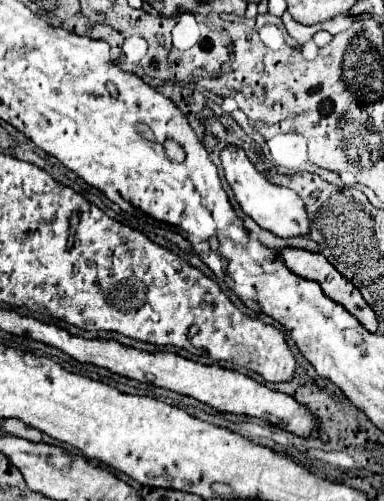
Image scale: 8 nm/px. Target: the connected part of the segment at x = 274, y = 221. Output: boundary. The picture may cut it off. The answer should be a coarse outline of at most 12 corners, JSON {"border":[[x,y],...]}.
{"border":[[240,148],[222,150],[238,204],[280,238],[306,236],[294,190],[268,182]]}

